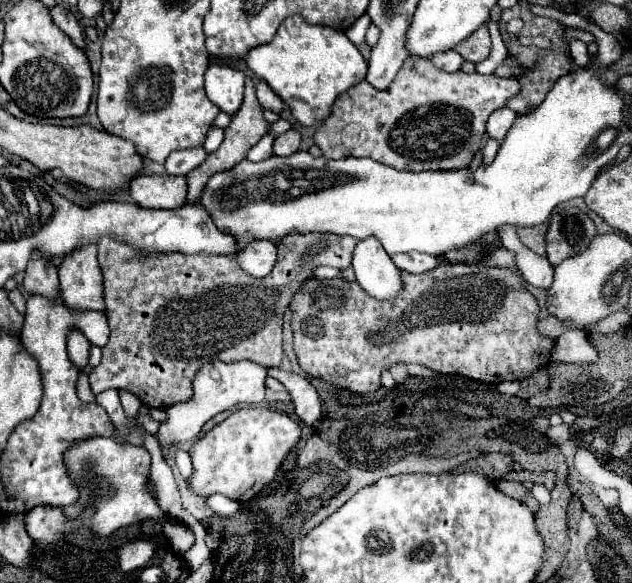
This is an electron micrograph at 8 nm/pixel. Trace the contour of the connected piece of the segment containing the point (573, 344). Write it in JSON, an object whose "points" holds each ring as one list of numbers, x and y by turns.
{"points":[[570,330,556,338,552,360,554,362,594,362,596,350,590,346,584,330]]}

